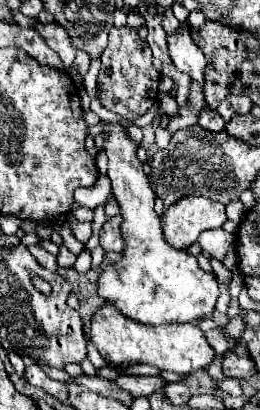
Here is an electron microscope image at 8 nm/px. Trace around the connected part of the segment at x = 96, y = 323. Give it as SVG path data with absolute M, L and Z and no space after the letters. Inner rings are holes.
M104 303L92 315L88 339L96 345L100 355L110 365L118 365L118 367L128 367L134 363L148 363L148 365L156 365L162 371L188 375L192 371L208 367L214 359L214 349L208 345L198 325L176 325L176 323L164 323L158 327L144 325L144 323L124 317L112 303Z

